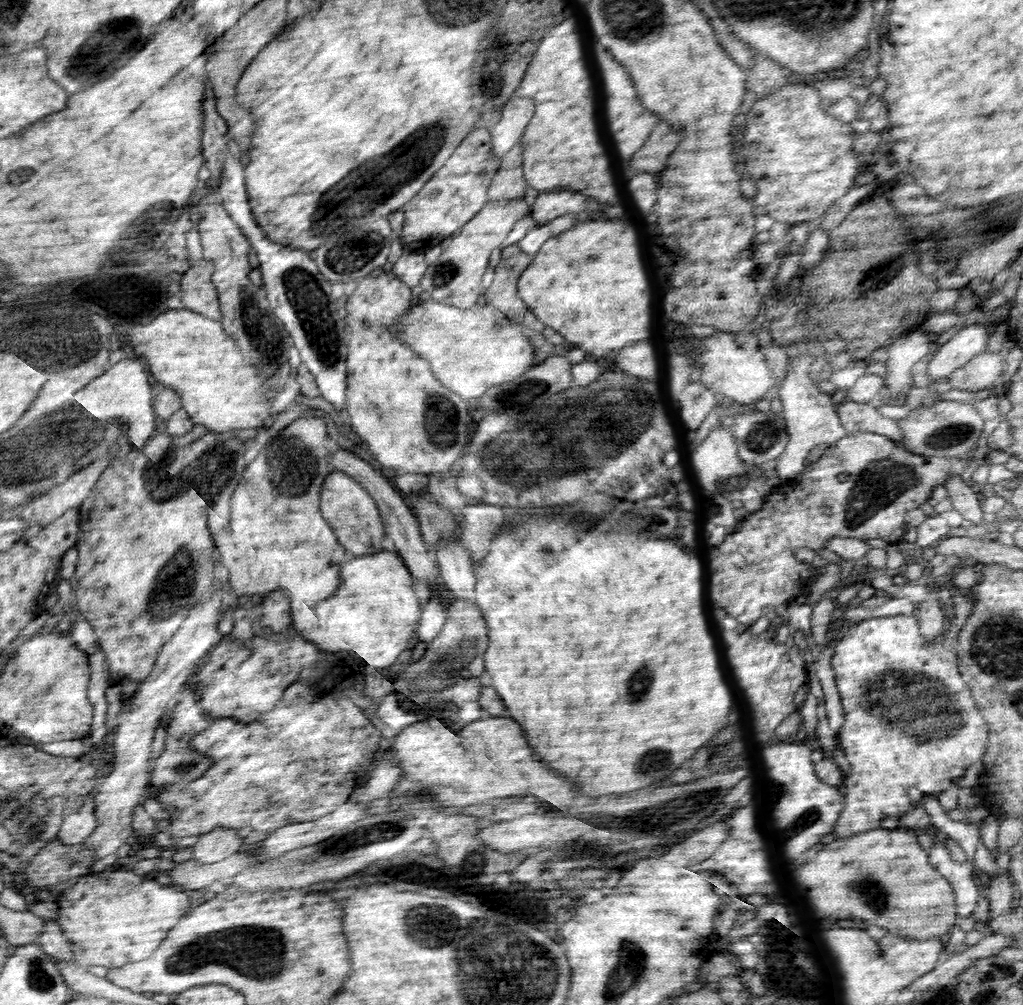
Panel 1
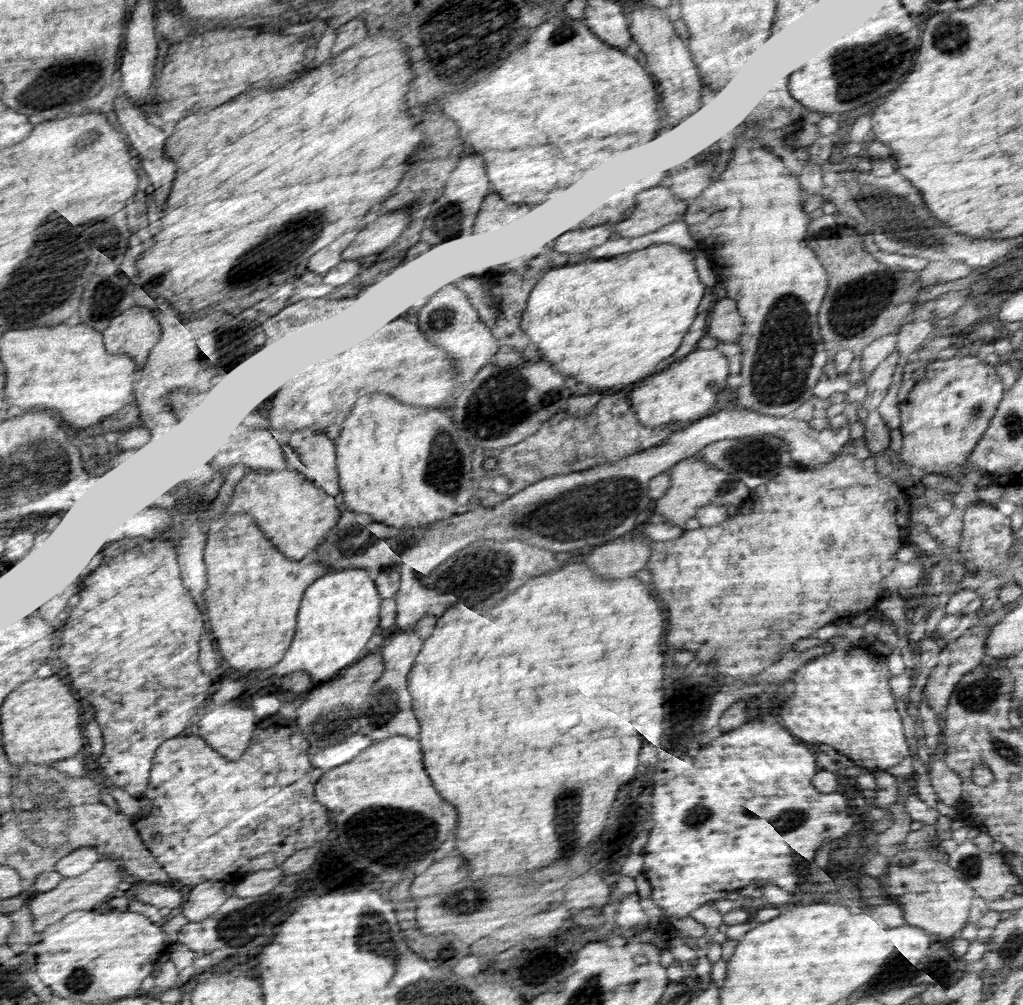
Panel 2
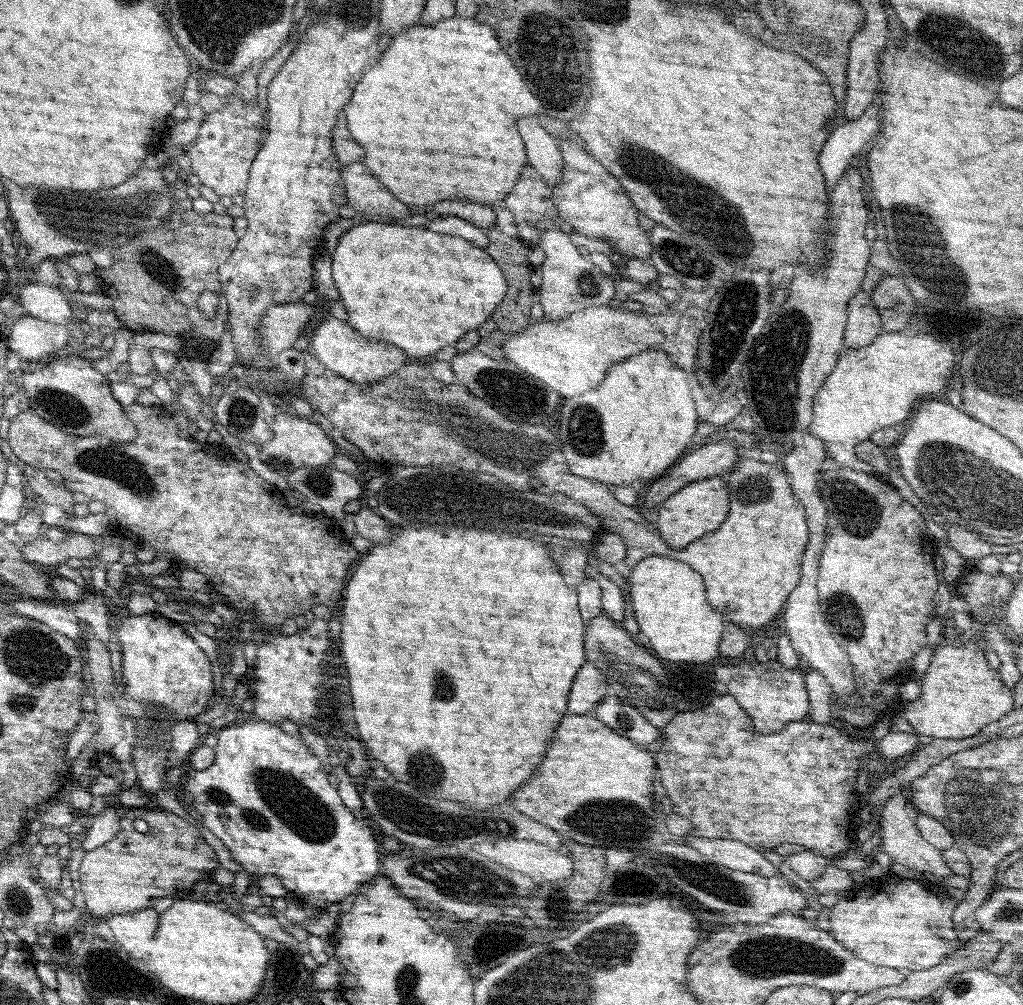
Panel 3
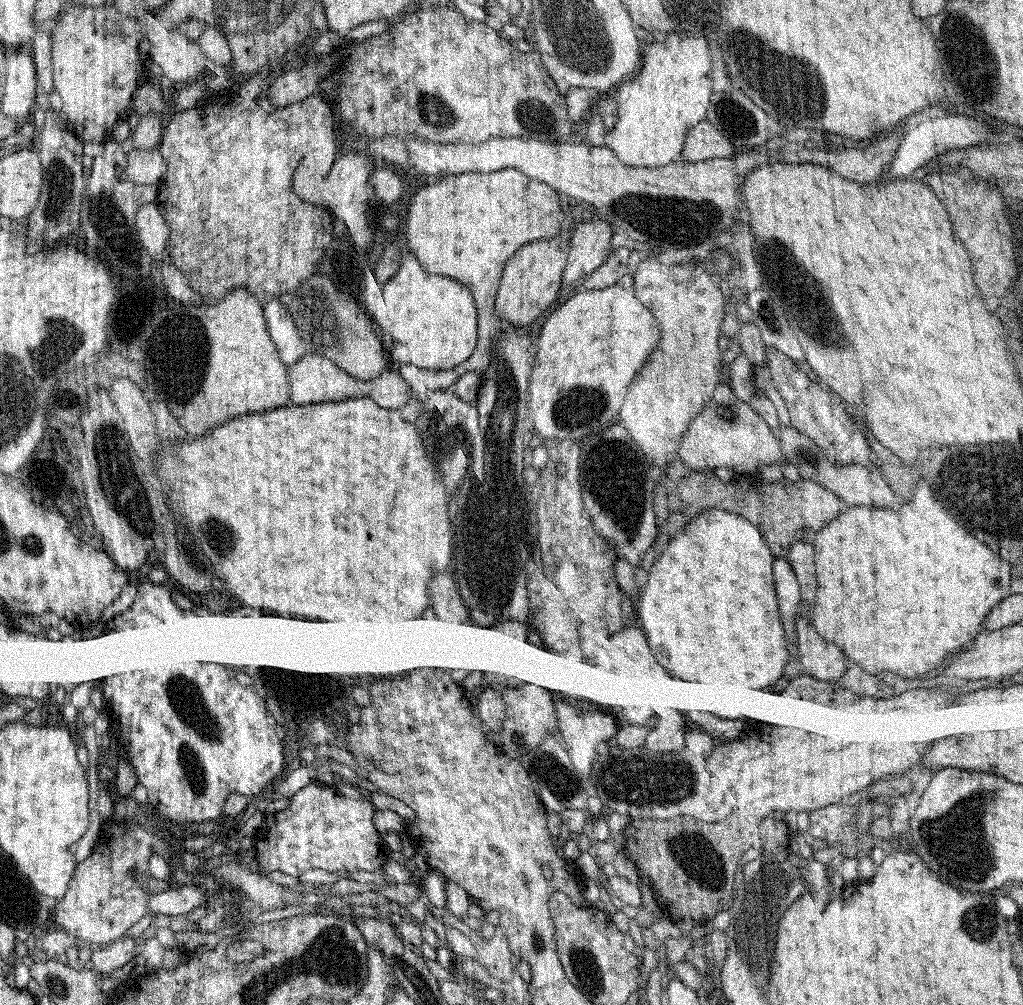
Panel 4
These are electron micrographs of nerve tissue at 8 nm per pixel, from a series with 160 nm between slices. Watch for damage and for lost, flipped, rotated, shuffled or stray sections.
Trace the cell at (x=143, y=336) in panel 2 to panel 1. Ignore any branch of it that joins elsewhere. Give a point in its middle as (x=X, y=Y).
(x=198, y=294)

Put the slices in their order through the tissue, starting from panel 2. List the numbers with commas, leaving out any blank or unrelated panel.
2, 4, 3, 1

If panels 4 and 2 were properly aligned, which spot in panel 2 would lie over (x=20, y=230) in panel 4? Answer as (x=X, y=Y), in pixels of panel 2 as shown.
(x=275, y=1003)

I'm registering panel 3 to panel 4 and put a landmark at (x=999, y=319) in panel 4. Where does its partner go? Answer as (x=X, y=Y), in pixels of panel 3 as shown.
(x=728, y=42)

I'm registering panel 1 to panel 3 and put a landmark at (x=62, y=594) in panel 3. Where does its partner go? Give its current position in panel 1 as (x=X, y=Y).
(x=955, y=591)

